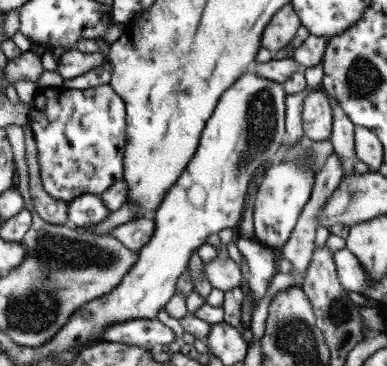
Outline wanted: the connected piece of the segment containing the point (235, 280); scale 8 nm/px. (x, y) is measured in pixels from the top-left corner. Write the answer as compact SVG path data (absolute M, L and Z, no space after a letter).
M230 227L220 229L217 233L219 242L219 251L216 257L208 263L202 262L203 273L210 287L214 289L228 291L232 288L238 288L242 279L238 263L234 263L227 253L227 244L234 239Z

